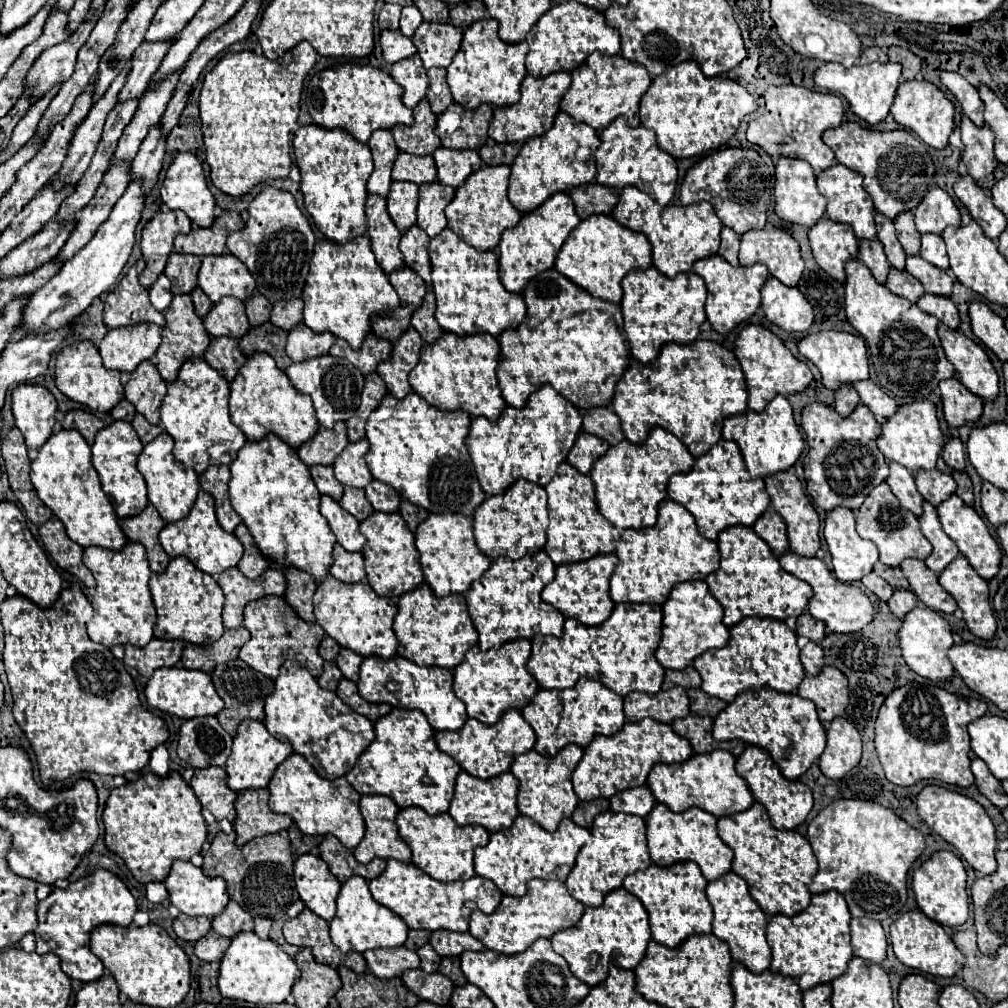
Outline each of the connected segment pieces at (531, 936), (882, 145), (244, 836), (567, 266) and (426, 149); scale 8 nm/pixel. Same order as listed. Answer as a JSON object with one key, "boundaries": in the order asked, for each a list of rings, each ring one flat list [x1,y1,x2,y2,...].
{"boundaries":[[[534,878,528,884,528,892,524,896,504,896,500,906,492,914,474,912,470,916,470,934,478,938,488,950,496,950,500,954,518,954,538,938,550,938,560,930,576,926,582,914,584,906,568,894,562,882]],[[846,122,838,128,824,132,824,142,832,148,838,164,864,176,864,190,874,202,874,210,894,220,902,212,914,212,926,196,936,166,932,164,924,142,906,130,878,132,862,128,856,122]],[[268,788,262,790,244,790,238,794,234,808,236,808,236,822,234,830,238,834,236,844,246,844,256,836,266,836,274,832,288,830,294,822,288,814,276,814,268,806]],[[612,216,586,218,578,224,576,230,562,244,554,268,572,280,576,286,586,290,594,298,602,298,614,304,620,304,622,298,622,278,632,270,646,270,652,266,652,250,648,246,648,238,642,234,632,234,632,230,624,230]],[[428,100,418,102,412,112,414,126,396,126,396,130,392,130,394,142,400,152,428,156,436,148,440,148,440,138,434,134,436,114,430,110]]]}

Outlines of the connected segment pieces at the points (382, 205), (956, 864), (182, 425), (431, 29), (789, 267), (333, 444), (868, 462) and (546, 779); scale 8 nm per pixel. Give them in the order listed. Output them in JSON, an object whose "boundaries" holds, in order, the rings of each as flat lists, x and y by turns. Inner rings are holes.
{"boundaries":[[[370,194,366,200,366,216,368,216,368,236,372,240,372,250,378,266,384,274,404,268,404,258,398,248,402,234,396,230,388,210,386,200]],[[940,850,930,856,918,870,914,870,912,876,912,890,916,894,918,908,932,918,934,922,942,926,962,926,968,920,968,894,966,894,966,870,962,860,950,852,950,850]],[[192,358,184,362,176,382,168,384,168,394,160,406,160,418,164,430,174,440,174,458,184,466,192,468,196,474,204,474,204,470,210,466,212,460,208,454,210,446,226,440,232,442,228,456,214,460,214,464,224,464,224,462,232,462,238,450,246,444,246,436,230,420,228,396,230,396,230,386,224,380,224,376,212,370,212,366,208,366,208,362,204,362,202,358,200,360]],[[422,22,412,38,418,48,418,54,424,62,424,68,450,66,454,54,460,50,462,30,452,24,430,24]],[[774,226,750,230,742,236,740,264,752,266,756,262,768,266,770,274,784,286,796,286,804,272,804,260,800,258,796,240,788,232]],[[338,422,332,430,324,430,320,426,316,438,312,438,312,442,306,442,306,446,298,448,298,456,306,466,314,466,314,464,334,464,336,456,344,450,344,446,348,444,348,434,346,434,346,424]],[[820,402,810,404,802,412,802,430,808,446,804,460,806,490,826,512,838,506,858,510,868,492,888,478,888,464,876,448,876,438,882,428,864,404,860,404,848,418,840,418,834,408]],[[576,744,562,748,554,758,540,756,536,750,530,750,530,752,516,756,510,772,520,780,520,790,518,790,520,814,532,818,548,832,554,832,558,828,560,820,570,818,576,804,578,804,578,796,572,790,570,776,574,772,576,764,580,762,580,758,582,758,582,748]]]}

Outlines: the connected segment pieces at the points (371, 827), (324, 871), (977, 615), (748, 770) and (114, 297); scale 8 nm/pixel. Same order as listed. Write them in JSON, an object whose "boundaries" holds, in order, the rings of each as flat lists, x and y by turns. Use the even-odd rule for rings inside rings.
{"boundaries":[[[368,796,360,800,360,810,366,820,366,834,356,846,354,856,358,862,366,864,372,858,394,858,404,864,412,862,408,844,400,838,396,826,398,806,390,798]],[[302,854,294,864,294,880,306,908,330,922,336,914,340,882,328,870,326,862,314,854]],[[958,556,956,562,940,574,940,584,948,594,952,594,958,608,964,612,968,630,982,640,992,640,996,632,996,618,988,598,988,582,972,570,968,560]],[[746,746,746,750,738,756,736,760,736,772,746,780,754,800,758,804,762,804,772,820,772,826,776,826,778,830,792,830,796,826,800,826,808,812,812,810,812,792,806,784,802,782,788,782,778,766,772,762,770,754,766,750,760,750,758,746]],[[138,260,118,282,118,286,108,292,106,306,104,306,104,324,108,328,122,328,132,324,150,322,158,328,164,328,166,320,156,308,150,304,148,290,140,286,138,276,144,270,146,262]]]}

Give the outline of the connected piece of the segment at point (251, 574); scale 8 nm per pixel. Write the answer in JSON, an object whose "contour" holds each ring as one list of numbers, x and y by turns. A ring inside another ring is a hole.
{"contour":[[240,524,234,534,236,534,236,538,242,542,242,546,244,546,244,556,242,556,240,564,238,564,238,568,240,568,242,574,248,576,250,580,252,580,252,578,258,578,258,576,260,576,262,572,266,572,272,564,266,562,266,558,264,558,262,552,258,550,252,534,248,532,248,528,246,528,244,524]]}

